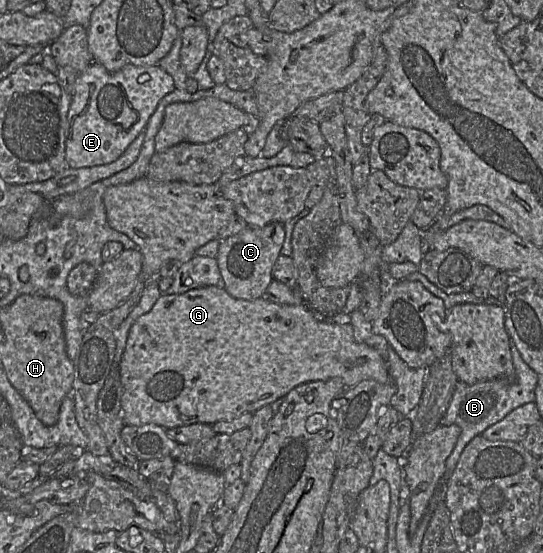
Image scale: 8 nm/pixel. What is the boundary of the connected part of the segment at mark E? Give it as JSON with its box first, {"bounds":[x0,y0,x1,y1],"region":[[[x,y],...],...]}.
{"bounds":[66,63,175,168],"region":[[[92,63],[77,78],[72,97],[66,139],[66,161],[70,168],[101,166],[116,161],[146,128],[160,101],[175,89],[174,79],[158,65],[139,67],[126,65],[117,72],[109,72],[103,65]]]}

